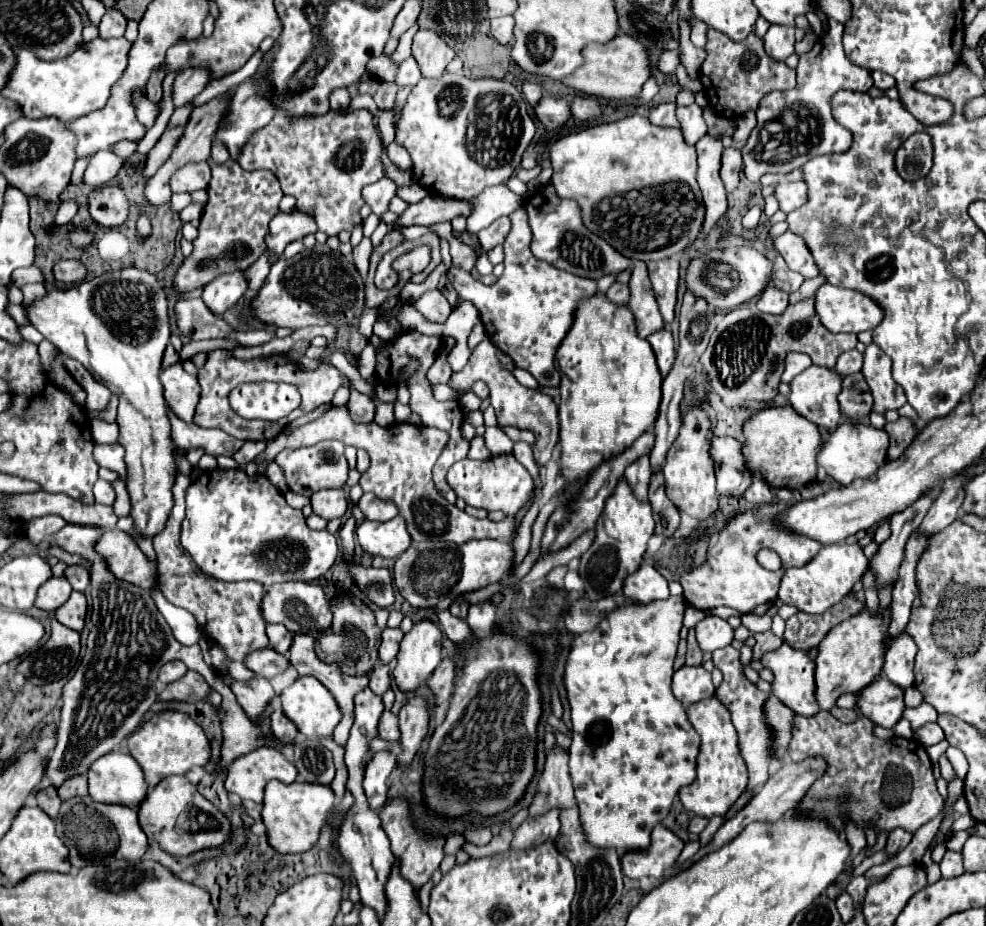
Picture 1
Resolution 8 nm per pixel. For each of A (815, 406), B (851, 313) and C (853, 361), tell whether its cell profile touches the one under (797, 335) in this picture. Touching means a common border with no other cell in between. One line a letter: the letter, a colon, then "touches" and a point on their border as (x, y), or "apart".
A: touches (823, 366)
B: touches (824, 325)
C: touches (840, 355)

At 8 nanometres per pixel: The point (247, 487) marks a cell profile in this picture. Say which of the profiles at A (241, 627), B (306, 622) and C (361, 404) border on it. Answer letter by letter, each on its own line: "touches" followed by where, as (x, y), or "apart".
A: touches (194, 560)
B: touches (292, 581)
C: apart

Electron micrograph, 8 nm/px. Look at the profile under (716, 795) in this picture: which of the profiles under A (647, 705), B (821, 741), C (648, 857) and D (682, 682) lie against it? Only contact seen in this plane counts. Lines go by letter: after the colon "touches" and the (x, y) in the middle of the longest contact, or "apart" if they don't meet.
A: touches (696, 756)
B: apart
C: apart
D: touches (699, 701)

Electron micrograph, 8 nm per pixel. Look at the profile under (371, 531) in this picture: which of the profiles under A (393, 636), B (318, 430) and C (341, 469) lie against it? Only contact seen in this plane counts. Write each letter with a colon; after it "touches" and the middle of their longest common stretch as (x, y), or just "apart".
A: apart
B: touches (406, 526)
C: apart

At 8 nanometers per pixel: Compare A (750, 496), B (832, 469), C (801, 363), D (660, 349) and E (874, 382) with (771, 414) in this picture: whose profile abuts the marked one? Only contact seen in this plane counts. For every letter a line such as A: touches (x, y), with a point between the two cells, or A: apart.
A: touches (764, 481)
B: touches (818, 452)
C: apart
D: apart
E: apart

